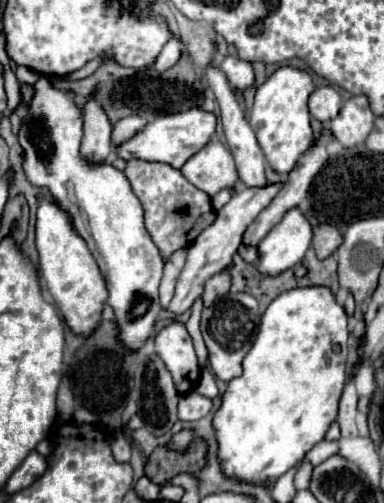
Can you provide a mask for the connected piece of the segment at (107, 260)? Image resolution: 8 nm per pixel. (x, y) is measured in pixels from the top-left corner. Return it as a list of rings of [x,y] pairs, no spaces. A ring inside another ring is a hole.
[[[39,76],[35,82],[35,96],[31,100],[31,106],[27,110],[27,116],[23,118],[23,126],[19,132],[19,144],[25,152],[25,174],[31,184],[49,190],[49,194],[59,202],[59,206],[71,214],[75,230],[85,238],[103,278],[107,284],[107,304],[115,312],[115,322],[117,322],[117,340],[123,348],[137,352],[145,346],[145,342],[153,334],[153,326],[159,316],[159,296],[157,288],[163,276],[163,258],[159,254],[159,248],[153,244],[151,236],[147,234],[143,226],[143,208],[139,198],[133,194],[129,180],[125,174],[111,164],[89,164],[81,158],[79,146],[83,138],[83,120],[81,120],[81,110],[73,100],[71,92],[55,90],[51,82],[45,76]],[[143,302],[143,310],[137,312],[137,304]]]

